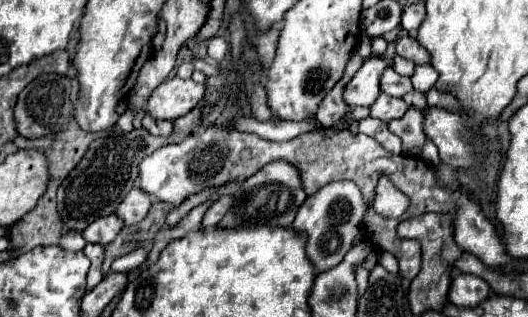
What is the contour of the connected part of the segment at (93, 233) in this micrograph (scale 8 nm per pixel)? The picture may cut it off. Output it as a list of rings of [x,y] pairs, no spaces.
[[[110,214],[110,216],[102,216],[102,218],[94,220],[82,232],[82,236],[84,236],[86,242],[94,242],[94,244],[106,246],[106,244],[110,244],[118,236],[118,232],[122,230],[122,226],[124,226],[122,220],[118,220],[116,214]]]

